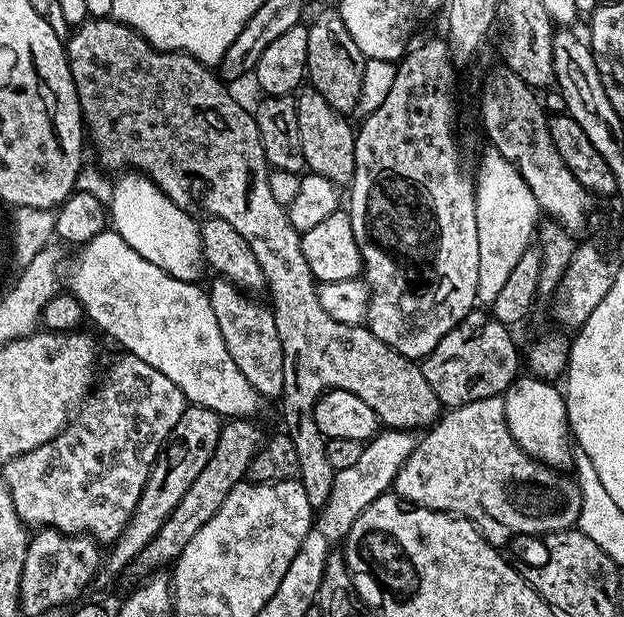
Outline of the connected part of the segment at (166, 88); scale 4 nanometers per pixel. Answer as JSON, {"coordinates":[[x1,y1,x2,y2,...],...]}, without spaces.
{"coordinates":[[109,16,104,18,89,17,87,22,81,26,75,27,69,33,66,39,66,49,68,52,68,67,72,73,72,79,76,85,76,95,80,101,80,113,84,119,87,137,96,145,96,150,100,153,99,165,105,171,115,172,123,171,125,168,131,168,133,171,140,171,146,177,152,179,154,184,158,186,178,206,185,208,191,207,192,198,196,202,200,202,200,206,213,218,221,218,226,220,226,224,232,225,238,232,238,236,242,236,242,240,246,240,246,244,250,244,250,252,254,252,254,260,258,260,258,268,262,268,264,273,264,284,266,294,272,297,270,301,270,309,276,327,278,328,278,336,282,344,282,364,284,365,284,393,282,395,282,403,284,402,284,426,283,429,290,436,290,440,294,444,294,448,298,452,298,468,297,474,299,482,306,491,306,500,314,510,319,510,325,506,326,500,329,499,331,485,334,482,336,471,330,465,330,460,326,457,326,442,327,439,321,434,317,426,317,421,314,420,314,408,320,395,328,393,330,390,345,390,346,392,354,392,354,396,358,396,362,400,366,400,370,404,370,408,374,408,374,416,381,424,386,423,389,430,411,430,419,431,419,426,428,428,439,419,442,413,442,407,438,396,434,396,434,388,430,388,430,384,426,384,426,376,422,376,419,365,413,359,402,356,394,348,390,348,386,344,382,344,382,340,378,340,378,336,374,336,367,325,359,324,352,325,350,323,339,323,334,320,322,307,319,306,317,290,317,281,313,278,310,272,310,264,306,264,306,256,302,256,302,244,300,243,301,231,294,228,294,224,290,224,287,209,278,204,278,200,274,200,274,196,270,193,270,180,268,179,270,167,266,160,266,152,262,148,262,136,258,132,258,124,255,117,251,113,248,114,240,107,240,102,231,94,229,87,218,77,215,69,209,68,203,62,199,62,194,56,182,54,178,50,156,50,151,44,142,37,134,28,130,28,126,24,116,21,115,18]]}

